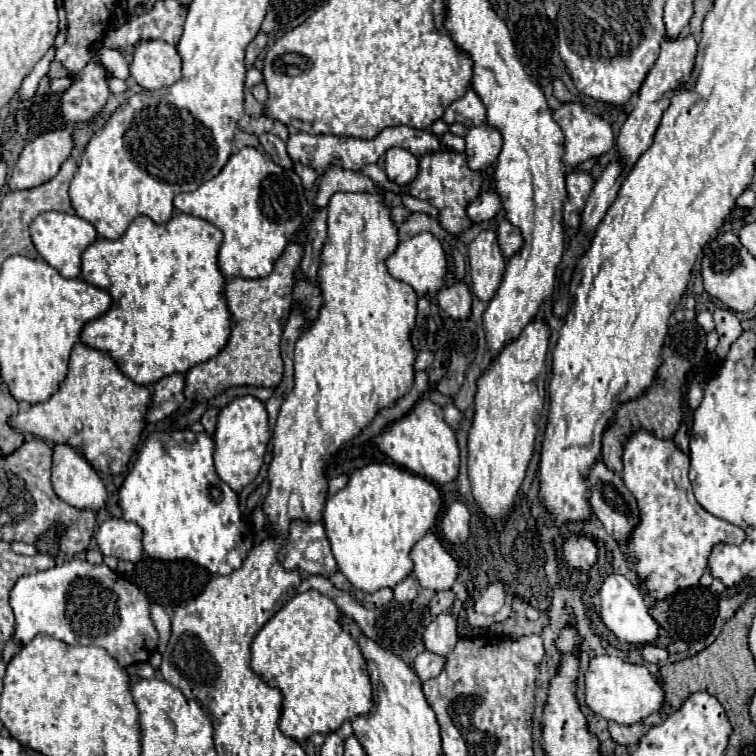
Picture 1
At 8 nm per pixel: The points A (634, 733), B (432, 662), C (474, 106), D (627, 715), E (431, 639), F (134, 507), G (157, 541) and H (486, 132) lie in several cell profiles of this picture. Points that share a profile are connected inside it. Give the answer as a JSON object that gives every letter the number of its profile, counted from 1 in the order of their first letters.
{"A":1,"B":2,"C":3,"D":4,"E":5,"F":6,"G":6,"H":7}

